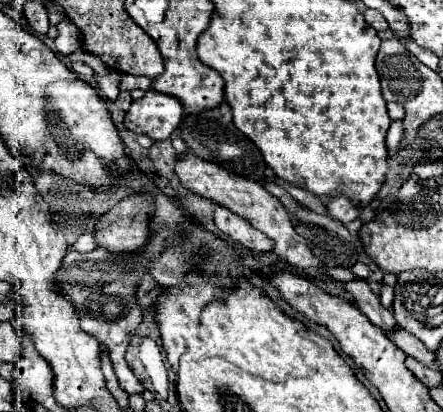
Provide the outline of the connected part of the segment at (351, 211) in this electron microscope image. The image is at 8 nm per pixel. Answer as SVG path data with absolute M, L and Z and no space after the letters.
M343 194L335 196L333 200L329 198L329 200L327 200L327 210L329 210L331 218L337 218L337 220L343 222L343 224L359 218L359 208L355 206L355 202L347 200L347 196L343 196Z

